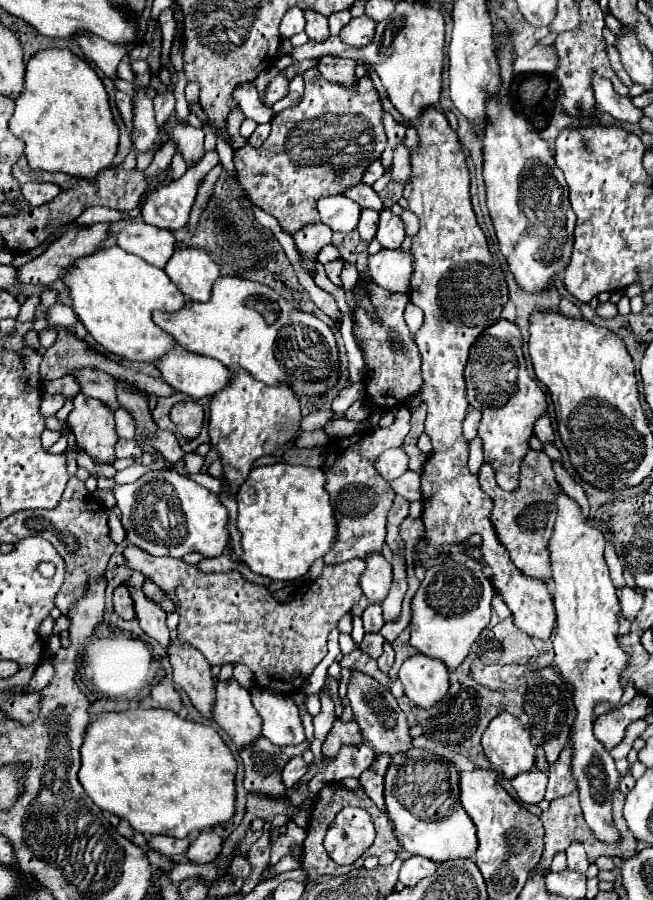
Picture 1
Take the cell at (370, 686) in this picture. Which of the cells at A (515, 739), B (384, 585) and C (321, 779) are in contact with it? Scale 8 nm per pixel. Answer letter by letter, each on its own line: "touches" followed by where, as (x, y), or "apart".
A: apart
B: apart
C: touches (370, 746)

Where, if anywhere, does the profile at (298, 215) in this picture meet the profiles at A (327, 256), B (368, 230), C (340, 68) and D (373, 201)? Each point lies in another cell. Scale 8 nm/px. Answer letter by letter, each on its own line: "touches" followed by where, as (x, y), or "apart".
A: apart
B: apart
C: touches (336, 82)
D: touches (352, 186)

